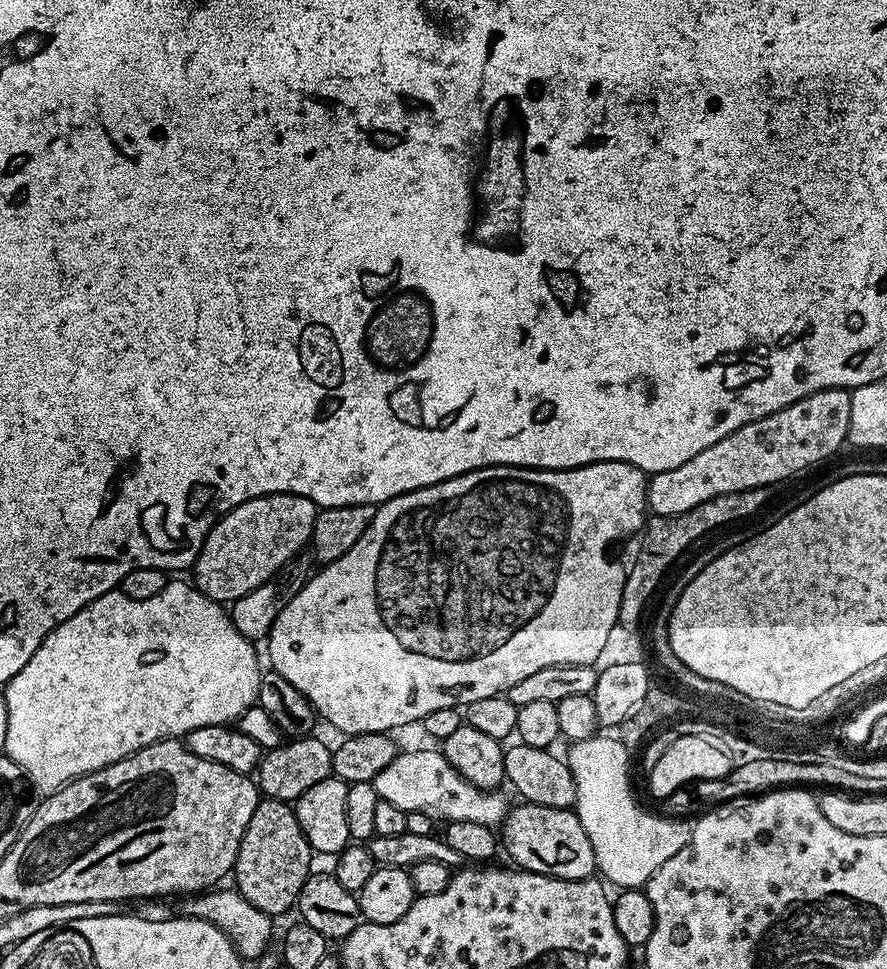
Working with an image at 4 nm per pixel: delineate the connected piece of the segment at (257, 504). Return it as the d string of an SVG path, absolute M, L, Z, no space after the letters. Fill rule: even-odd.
M270 492L232 508L217 519L200 547L194 565L196 589L221 602L250 594L250 590L273 579L282 565L305 551L312 539L317 511L310 498L289 492Z

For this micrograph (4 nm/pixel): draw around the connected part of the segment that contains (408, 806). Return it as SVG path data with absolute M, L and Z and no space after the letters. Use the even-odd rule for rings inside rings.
M420 748L417 752L397 751L394 762L390 762L386 770L374 777L372 785L382 800L398 806L398 810L421 812L436 822L457 820L500 826L510 811L510 804L499 796L499 791L479 788L462 778L462 774L450 766L440 750L431 752L428 748Z

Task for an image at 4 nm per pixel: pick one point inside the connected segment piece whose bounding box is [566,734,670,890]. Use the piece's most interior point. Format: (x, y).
(629, 844)

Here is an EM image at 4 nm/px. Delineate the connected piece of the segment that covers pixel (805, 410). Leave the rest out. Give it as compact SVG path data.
M827 388L818 390L766 418L758 418L758 422L750 422L734 434L714 442L714 446L706 446L702 454L694 454L690 462L682 462L682 466L674 466L674 470L662 470L651 473L648 480L648 507L652 516L677 516L686 510L694 510L694 506L702 506L702 502L710 502L710 498L722 494L734 494L751 488L768 488L775 480L788 480L795 472L832 456L840 447L845 447L850 426L850 402L852 393L846 388Z

